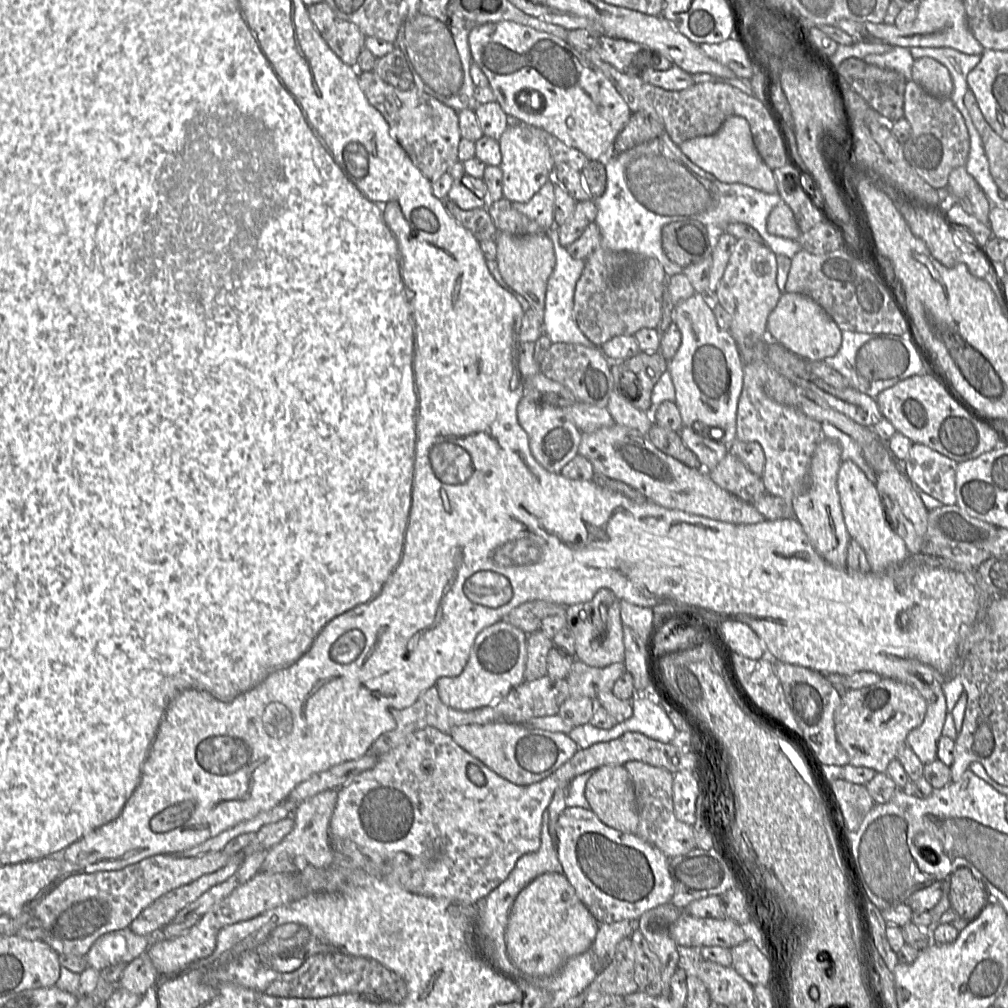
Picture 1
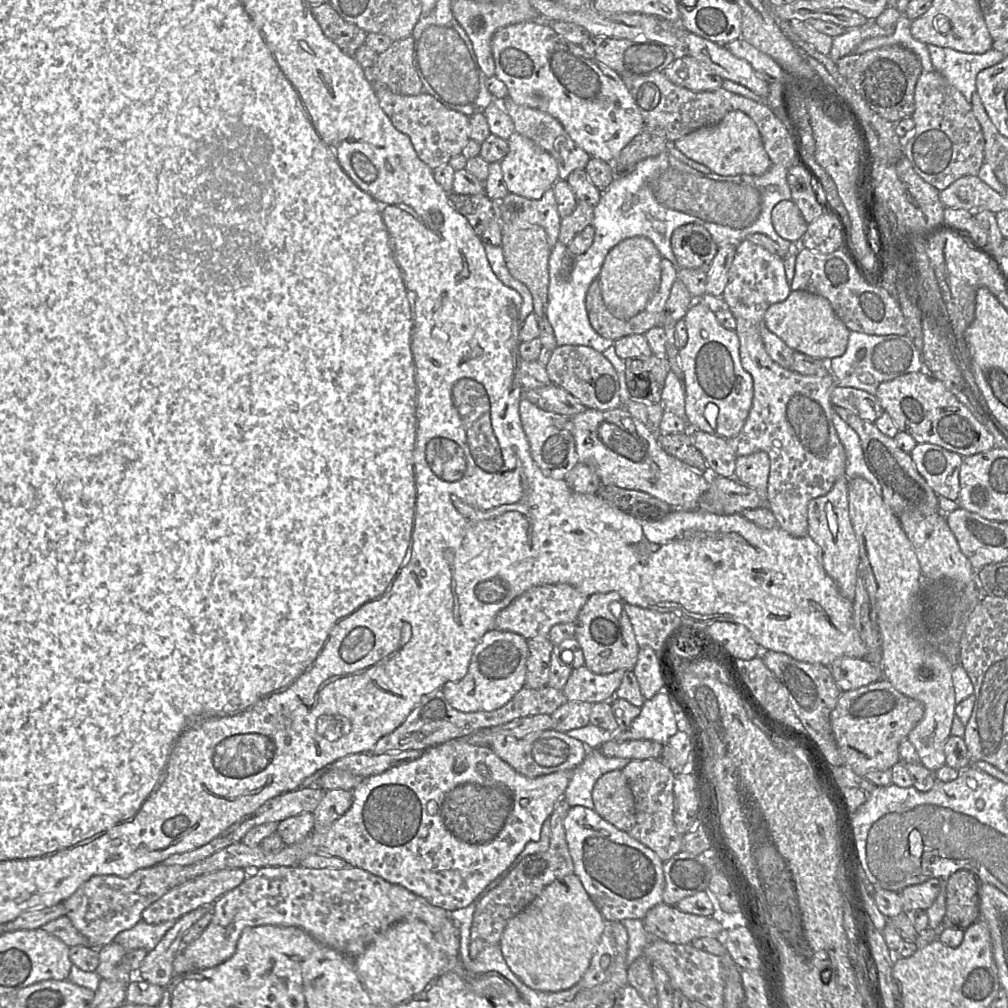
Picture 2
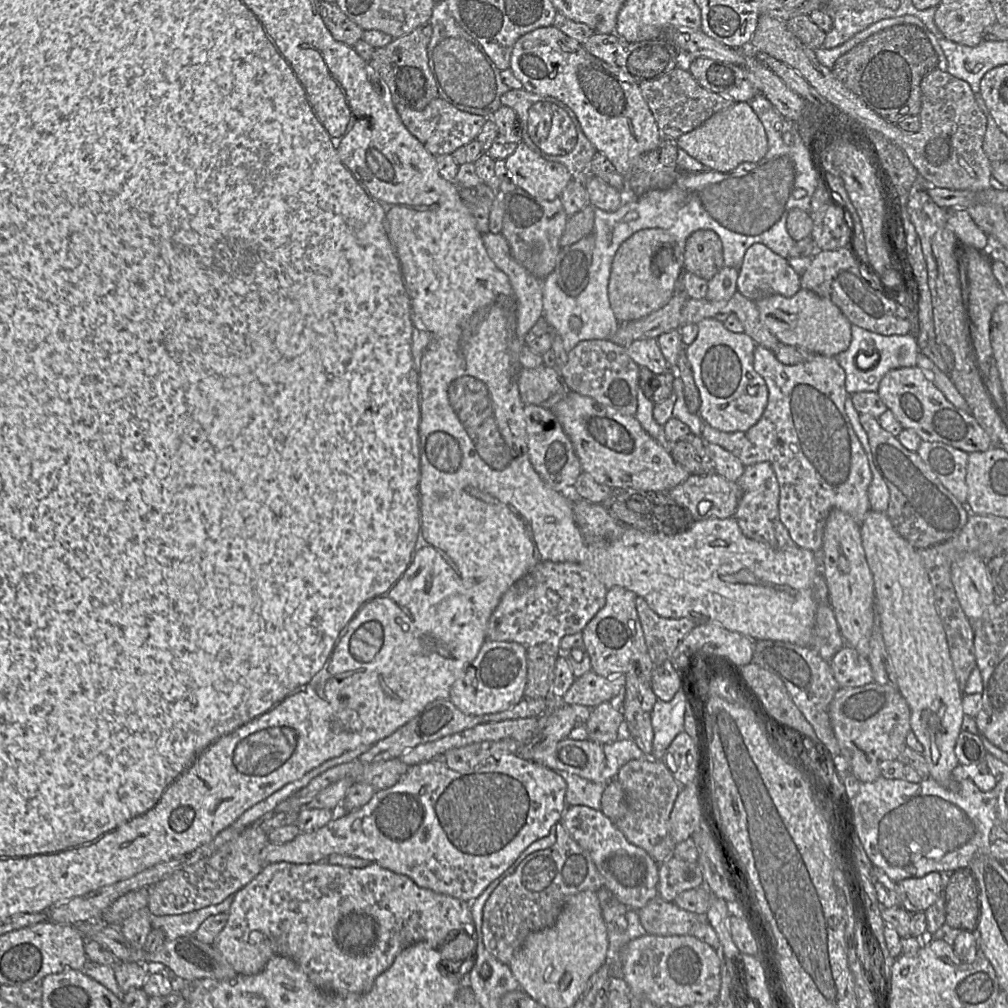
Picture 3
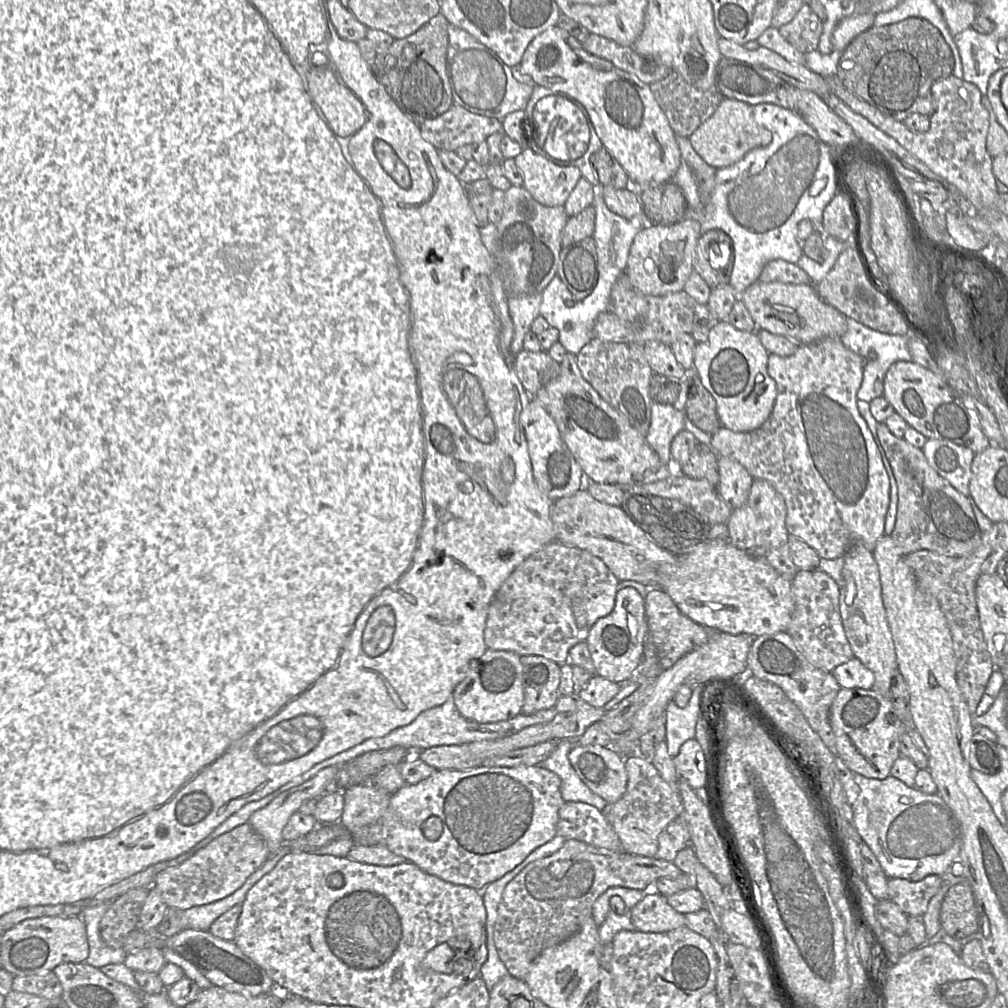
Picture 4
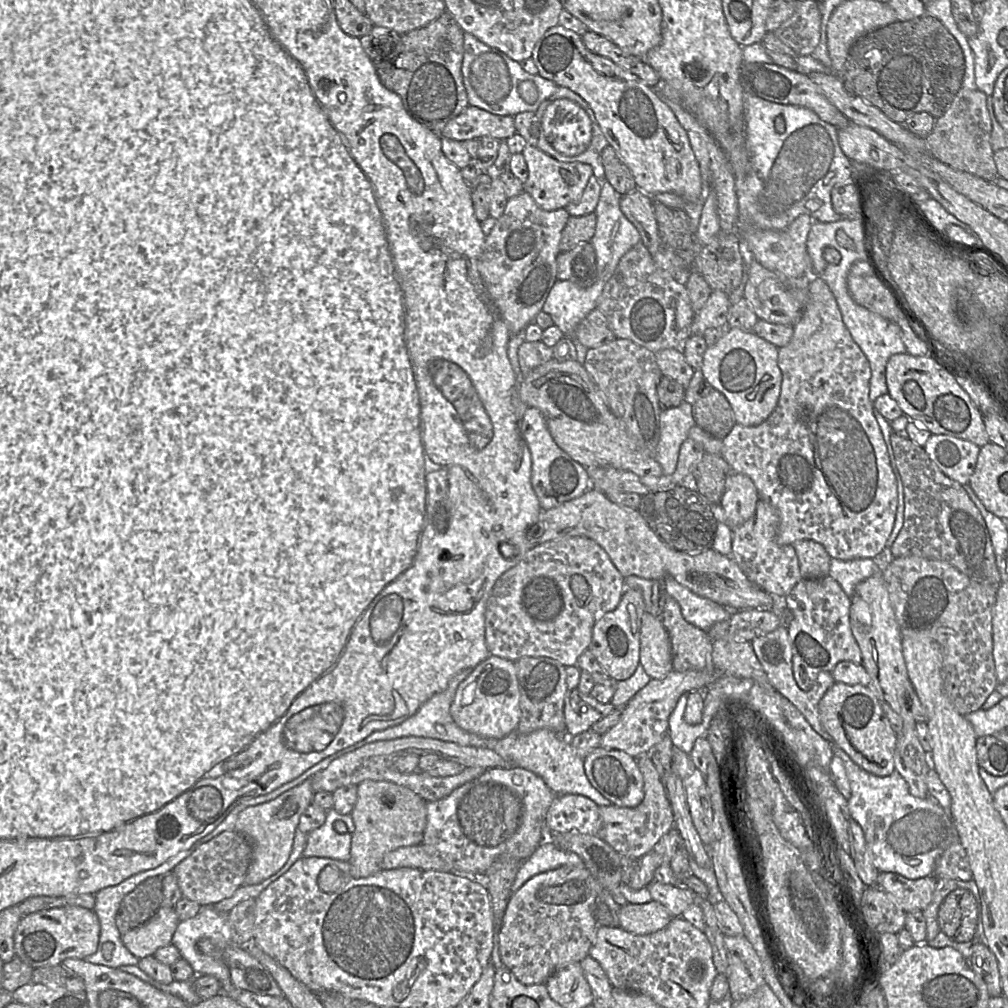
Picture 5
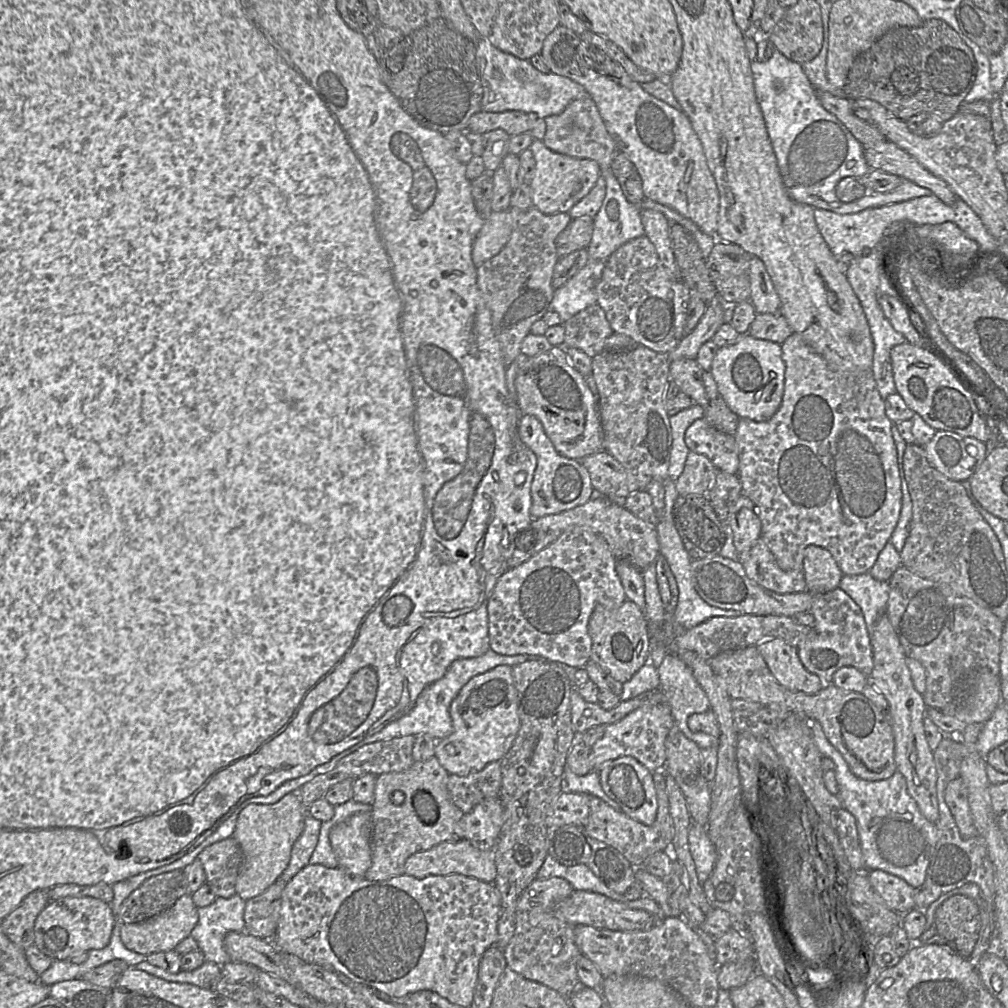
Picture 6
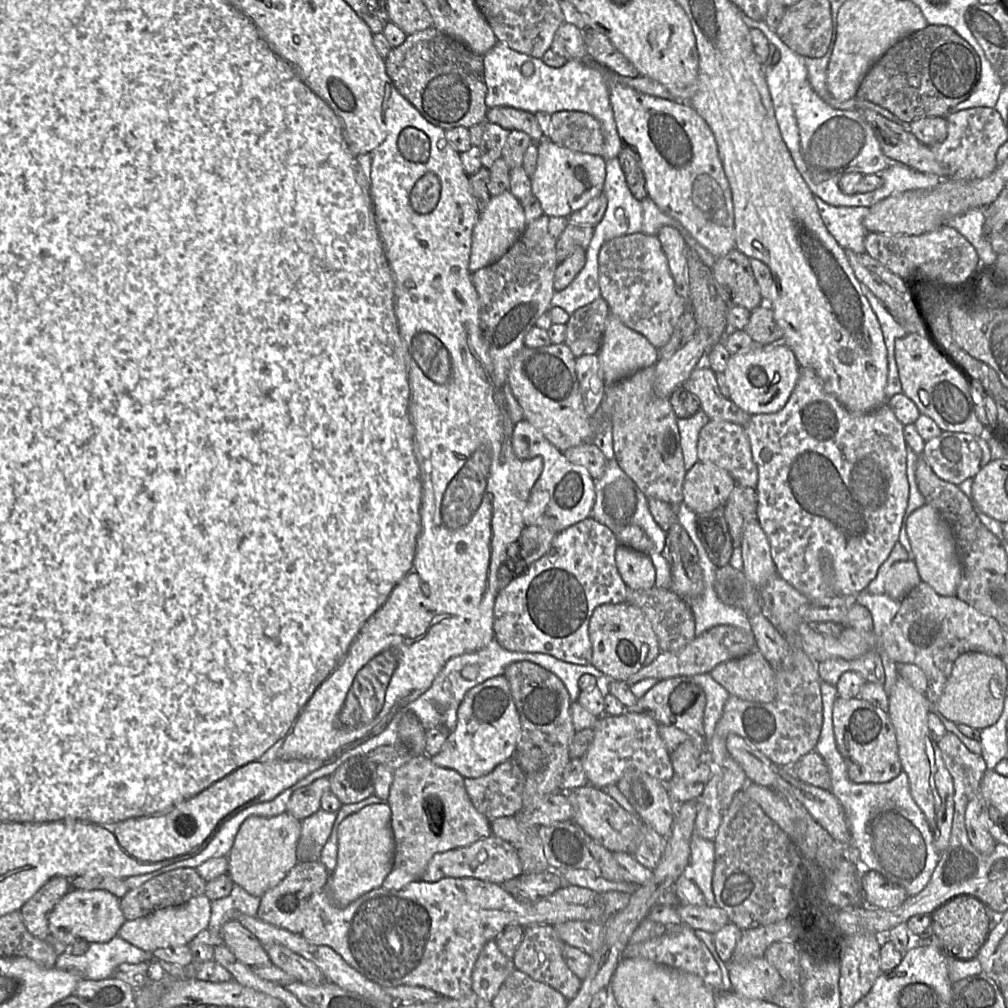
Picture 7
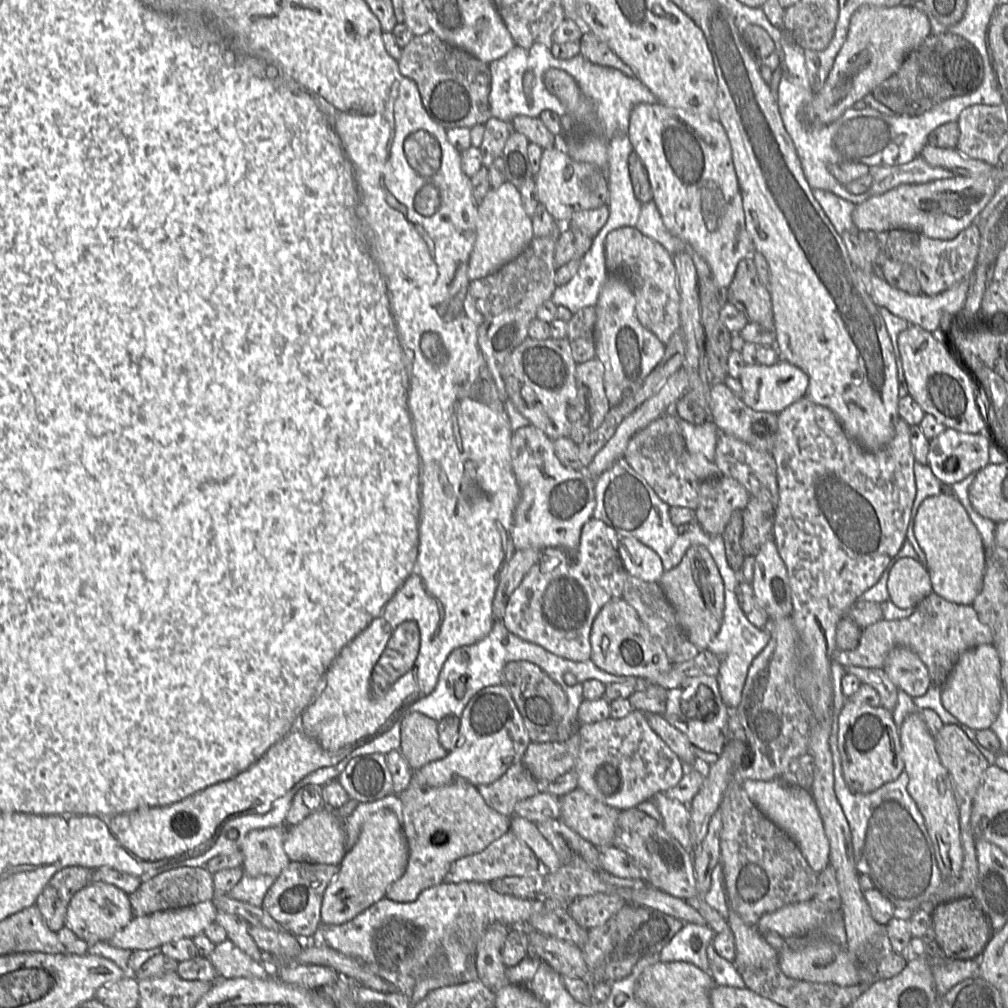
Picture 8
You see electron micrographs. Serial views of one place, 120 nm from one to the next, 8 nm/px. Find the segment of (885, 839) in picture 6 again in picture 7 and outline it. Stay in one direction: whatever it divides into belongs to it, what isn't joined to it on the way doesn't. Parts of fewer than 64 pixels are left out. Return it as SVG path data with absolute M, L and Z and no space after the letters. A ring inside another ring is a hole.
M821 682L823 724L815 751L825 761L831 778L830 791L844 808L851 833L854 856L863 869L881 873L887 881L905 889L908 896L921 892L928 884L939 861L933 834L926 817L910 793L908 775L900 774L885 783L854 783L850 780L833 730L833 706L837 687Z

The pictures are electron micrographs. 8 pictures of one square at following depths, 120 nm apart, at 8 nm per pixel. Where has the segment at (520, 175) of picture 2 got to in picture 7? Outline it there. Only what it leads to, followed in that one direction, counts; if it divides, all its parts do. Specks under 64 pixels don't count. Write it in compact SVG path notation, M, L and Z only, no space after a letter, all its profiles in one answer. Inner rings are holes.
M548 138L535 143L538 158L536 171L531 177L531 188L544 214L568 218L603 192L606 160L601 155L572 151L553 143Z

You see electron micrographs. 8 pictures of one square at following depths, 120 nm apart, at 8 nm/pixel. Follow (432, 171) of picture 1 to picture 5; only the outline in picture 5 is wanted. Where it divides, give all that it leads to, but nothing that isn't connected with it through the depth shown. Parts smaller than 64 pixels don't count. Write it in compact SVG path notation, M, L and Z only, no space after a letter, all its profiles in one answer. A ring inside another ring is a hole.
M469 105L437 133L441 138L461 142L483 136L505 141L516 134L516 129L513 116L496 115Z

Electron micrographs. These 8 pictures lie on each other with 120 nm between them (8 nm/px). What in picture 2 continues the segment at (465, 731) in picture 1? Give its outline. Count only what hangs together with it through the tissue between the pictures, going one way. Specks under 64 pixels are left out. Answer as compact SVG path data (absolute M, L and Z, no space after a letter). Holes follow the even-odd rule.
M553 729L523 738L496 736L487 746L515 771L527 777L539 777L561 770L573 770L585 759L589 749L579 740Z

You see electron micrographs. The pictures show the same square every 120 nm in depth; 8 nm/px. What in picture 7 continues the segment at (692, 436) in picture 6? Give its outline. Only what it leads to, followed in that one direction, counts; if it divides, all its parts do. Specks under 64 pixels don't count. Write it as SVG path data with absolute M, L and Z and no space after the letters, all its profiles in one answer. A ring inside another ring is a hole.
M709 420L699 433L697 455L700 461L712 462L725 470L736 484L755 489L758 482L758 470L743 427L727 421Z

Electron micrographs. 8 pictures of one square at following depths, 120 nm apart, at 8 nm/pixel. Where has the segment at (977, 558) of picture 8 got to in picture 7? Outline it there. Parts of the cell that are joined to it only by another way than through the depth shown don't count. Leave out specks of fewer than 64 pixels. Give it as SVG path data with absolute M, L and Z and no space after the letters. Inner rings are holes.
M925 503L907 518L906 531L922 582L927 583L941 596L956 596L962 578L962 564L950 525L934 507Z

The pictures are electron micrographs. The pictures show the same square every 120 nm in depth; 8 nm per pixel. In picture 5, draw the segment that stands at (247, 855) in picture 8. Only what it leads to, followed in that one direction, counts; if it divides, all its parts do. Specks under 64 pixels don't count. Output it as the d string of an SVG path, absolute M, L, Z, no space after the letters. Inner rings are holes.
M310 778L283 792L275 799L250 806L239 814L234 830L245 836L253 849L252 861L244 878L244 885L259 884L285 865L298 830L299 819L311 804L314 794Z

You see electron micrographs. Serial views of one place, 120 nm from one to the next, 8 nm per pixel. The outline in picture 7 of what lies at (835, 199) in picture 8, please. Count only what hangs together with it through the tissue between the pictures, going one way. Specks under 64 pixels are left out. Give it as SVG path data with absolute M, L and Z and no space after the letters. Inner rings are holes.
M817 196L814 200L825 227L838 244L856 254L864 253L864 239L868 231L862 221L870 207L832 206Z

